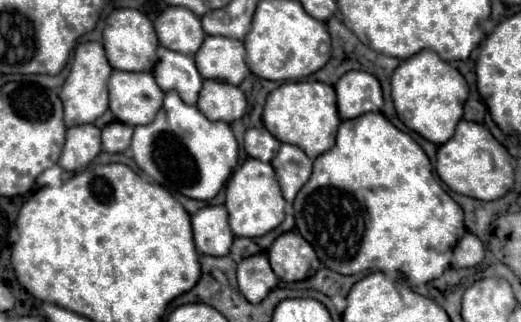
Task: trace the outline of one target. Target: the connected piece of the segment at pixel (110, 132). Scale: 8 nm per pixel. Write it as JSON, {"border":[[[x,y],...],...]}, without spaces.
{"border":[[[112,121],[102,129],[102,147],[108,153],[122,153],[130,147],[132,127],[120,121]]]}

